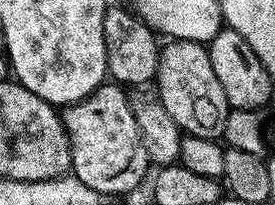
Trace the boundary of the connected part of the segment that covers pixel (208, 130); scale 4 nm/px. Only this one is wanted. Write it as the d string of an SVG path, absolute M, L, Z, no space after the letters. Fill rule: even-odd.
M183 39L167 42L158 53L157 87L158 102L164 105L164 109L168 109L172 121L176 121L183 133L215 141L225 136L226 122L232 108L212 69L207 44Z

